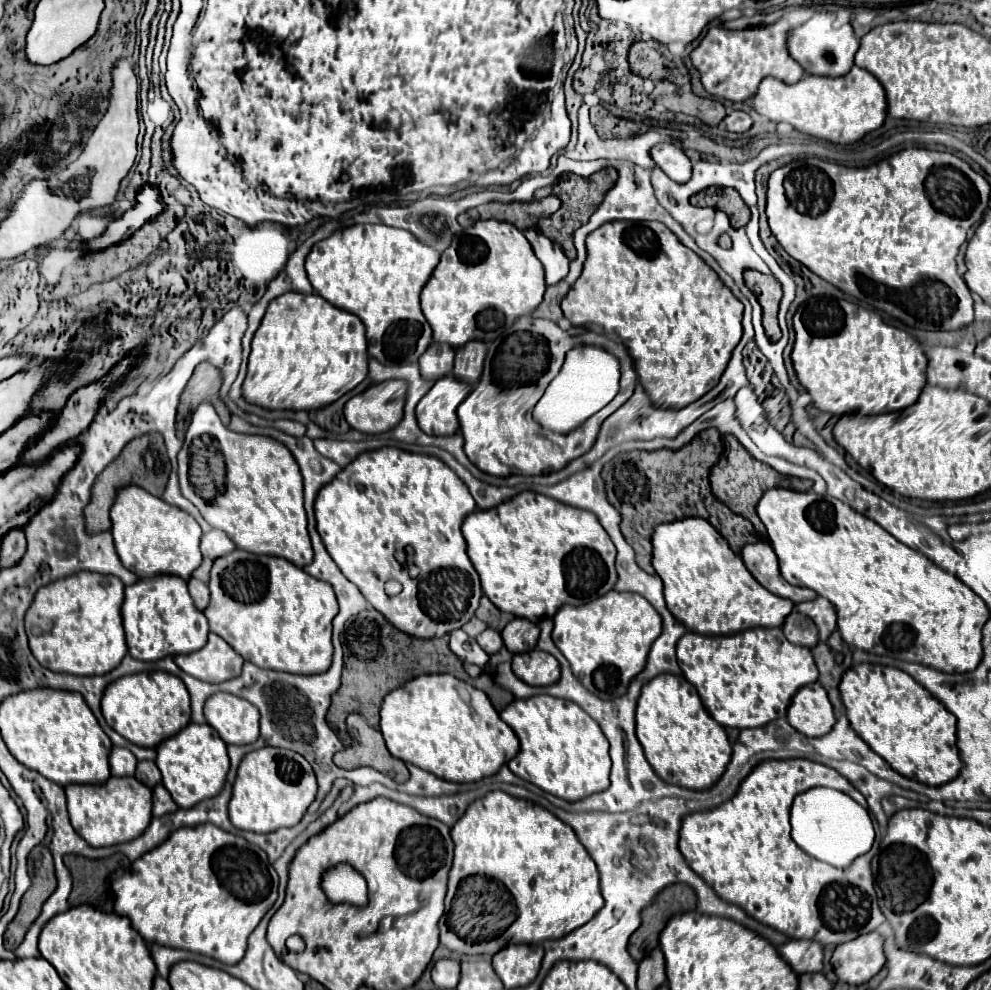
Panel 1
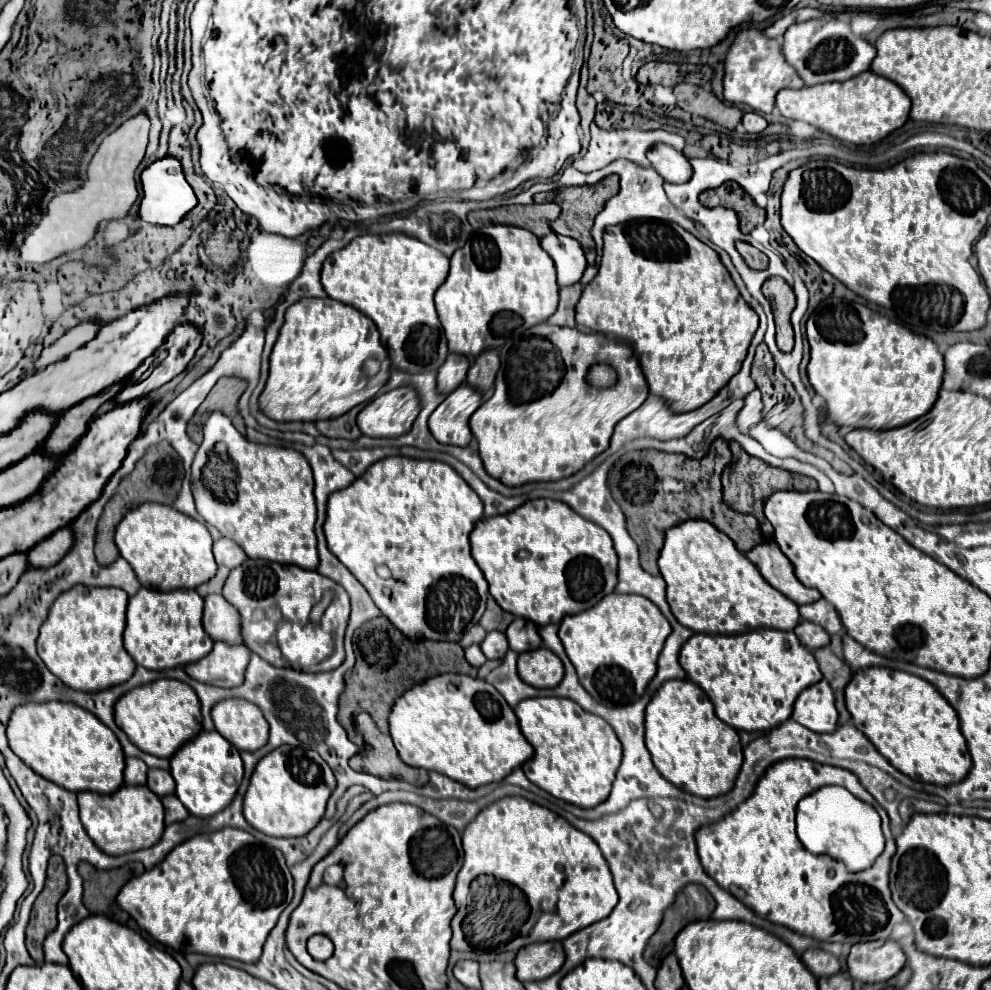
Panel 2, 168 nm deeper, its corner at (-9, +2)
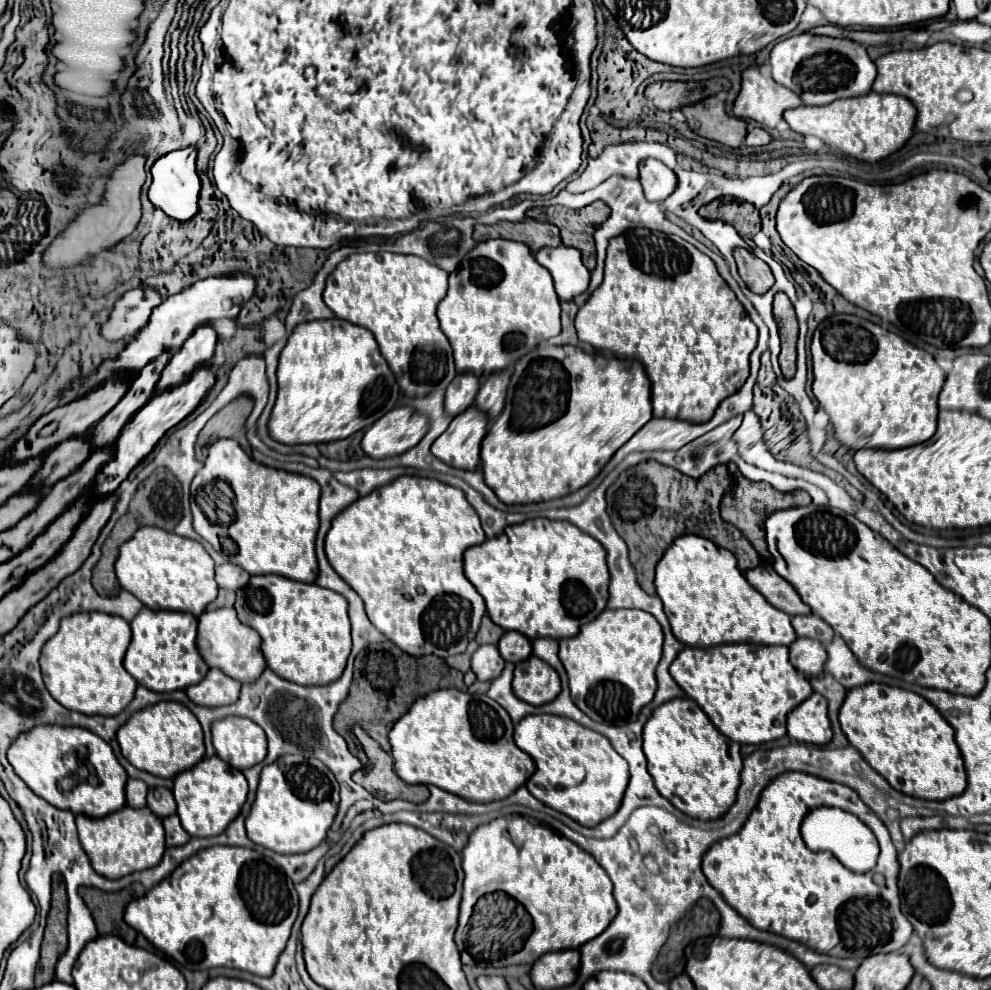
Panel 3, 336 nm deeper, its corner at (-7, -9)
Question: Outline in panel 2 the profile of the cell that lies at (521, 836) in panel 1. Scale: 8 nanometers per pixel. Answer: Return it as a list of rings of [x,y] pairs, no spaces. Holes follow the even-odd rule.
[[[508,796],[484,808],[462,832],[462,846],[464,866],[454,890],[458,912],[452,920],[452,940],[458,942],[458,950],[518,952],[534,942],[564,940],[570,934],[606,918],[618,902],[608,862],[604,860],[598,844],[558,814],[532,804],[526,798]]]

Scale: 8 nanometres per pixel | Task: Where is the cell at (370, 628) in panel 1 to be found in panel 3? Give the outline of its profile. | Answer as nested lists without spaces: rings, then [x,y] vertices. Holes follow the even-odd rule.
[[[384,639],[382,643],[372,643],[366,649],[362,649],[354,661],[354,681],[350,685],[350,693],[346,701],[340,705],[338,713],[334,715],[334,729],[346,739],[350,751],[362,761],[362,765],[366,765],[368,763],[366,753],[360,749],[358,741],[354,741],[350,727],[352,725],[364,727],[386,751],[390,751],[388,731],[392,723],[402,713],[406,713],[408,707],[418,697],[424,697],[426,693],[440,689],[440,687],[456,687],[460,691],[466,691],[462,673],[446,665],[444,659],[438,659],[434,655],[412,657],[388,639]]]

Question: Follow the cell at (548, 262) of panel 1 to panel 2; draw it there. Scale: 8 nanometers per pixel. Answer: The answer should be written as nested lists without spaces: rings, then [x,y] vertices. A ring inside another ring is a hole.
[[[550,232],[540,240],[540,246],[550,254],[550,258],[556,264],[560,288],[580,282],[586,270],[586,256],[582,246],[574,238]]]

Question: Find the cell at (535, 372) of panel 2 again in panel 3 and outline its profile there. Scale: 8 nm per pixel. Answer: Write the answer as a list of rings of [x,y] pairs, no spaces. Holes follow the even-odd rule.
[[[540,343],[534,351],[530,351],[528,355],[524,355],[522,359],[516,361],[514,365],[514,373],[510,377],[510,387],[508,387],[508,397],[506,397],[506,405],[502,409],[502,415],[498,415],[498,419],[494,419],[492,427],[488,429],[486,437],[482,439],[482,449],[480,449],[480,461],[482,461],[482,473],[486,479],[486,485],[498,495],[498,499],[502,499],[506,505],[516,505],[516,503],[538,503],[538,501],[548,501],[548,499],[556,499],[556,497],[564,497],[570,495],[574,491],[578,491],[580,487],[584,487],[586,483],[590,483],[598,471],[608,463],[608,459],[614,455],[614,451],[618,447],[622,447],[622,443],[626,443],[646,421],[650,421],[652,417],[652,407],[650,407],[650,381],[644,373],[642,363],[638,361],[630,361],[630,359],[618,359],[618,357],[604,357],[602,353],[586,353],[580,347],[572,347],[572,345],[548,345],[548,343]]]

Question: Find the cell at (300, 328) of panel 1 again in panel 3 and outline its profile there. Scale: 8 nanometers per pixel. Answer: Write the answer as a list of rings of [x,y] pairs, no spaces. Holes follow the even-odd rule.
[[[338,317],[300,323],[282,349],[276,377],[278,397],[268,431],[270,437],[286,445],[346,439],[388,413],[400,395],[374,335]]]

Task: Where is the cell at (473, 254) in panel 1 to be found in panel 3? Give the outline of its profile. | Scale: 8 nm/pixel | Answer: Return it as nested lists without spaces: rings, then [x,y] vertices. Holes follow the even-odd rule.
[[[488,239],[478,243],[466,259],[468,263],[462,263],[456,271],[450,273],[448,295],[438,303],[438,319],[452,345],[456,371],[486,377],[492,371],[514,365],[516,359],[532,351],[540,341],[560,333],[560,301],[554,295],[550,273],[532,257],[530,249],[524,247],[524,243],[508,239]]]

